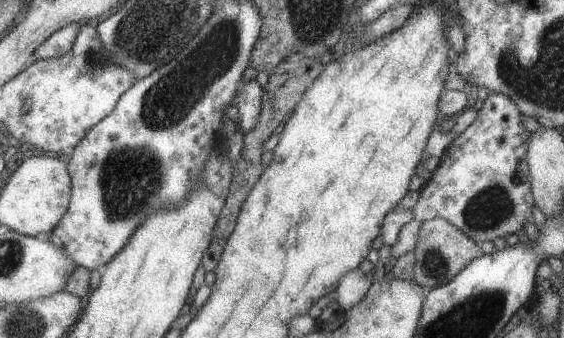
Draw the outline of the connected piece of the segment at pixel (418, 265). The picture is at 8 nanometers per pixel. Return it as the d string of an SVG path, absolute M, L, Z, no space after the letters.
M436 217L422 221L413 255L413 280L424 290L430 290L450 282L470 261L484 253L478 243L470 240L462 231L452 226L446 220Z

